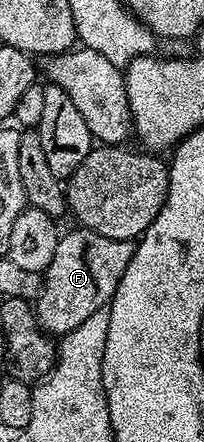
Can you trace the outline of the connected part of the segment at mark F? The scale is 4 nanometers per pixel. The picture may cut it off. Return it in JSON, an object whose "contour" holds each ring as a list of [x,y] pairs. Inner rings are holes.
{"contour":[[[76,229],[60,237],[57,252],[53,252],[53,260],[42,275],[43,289],[33,306],[40,327],[51,336],[73,332],[79,324],[85,324],[93,312],[104,309],[117,292],[117,284],[121,284],[129,260],[133,260],[134,241],[113,240],[95,231]]]}

